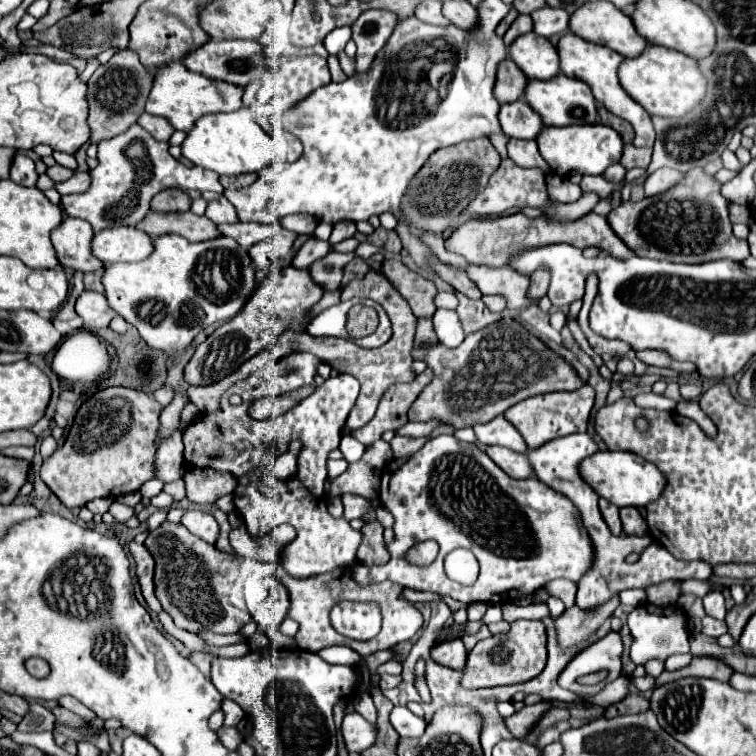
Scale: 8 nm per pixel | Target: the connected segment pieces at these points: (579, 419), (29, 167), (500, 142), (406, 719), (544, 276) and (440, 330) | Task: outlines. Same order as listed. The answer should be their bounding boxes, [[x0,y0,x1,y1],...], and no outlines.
[[503,385,595,449],[9,151,37,187],[491,133,509,159],[389,705,427,735],[529,267,551,299],[433,309,465,347]]

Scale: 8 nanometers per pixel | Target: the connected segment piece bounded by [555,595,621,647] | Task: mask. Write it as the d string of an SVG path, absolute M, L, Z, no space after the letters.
M615 595L595 609L579 609L577 605L565 609L565 613L555 621L559 643L563 647L569 647L587 639L607 617L613 615L619 603L619 595Z

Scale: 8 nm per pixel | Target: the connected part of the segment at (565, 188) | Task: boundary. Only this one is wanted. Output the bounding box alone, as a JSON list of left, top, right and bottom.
[545,173,581,203]

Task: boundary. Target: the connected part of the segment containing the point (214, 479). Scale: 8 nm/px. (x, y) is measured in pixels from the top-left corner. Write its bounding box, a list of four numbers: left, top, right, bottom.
[183,471,235,505]

